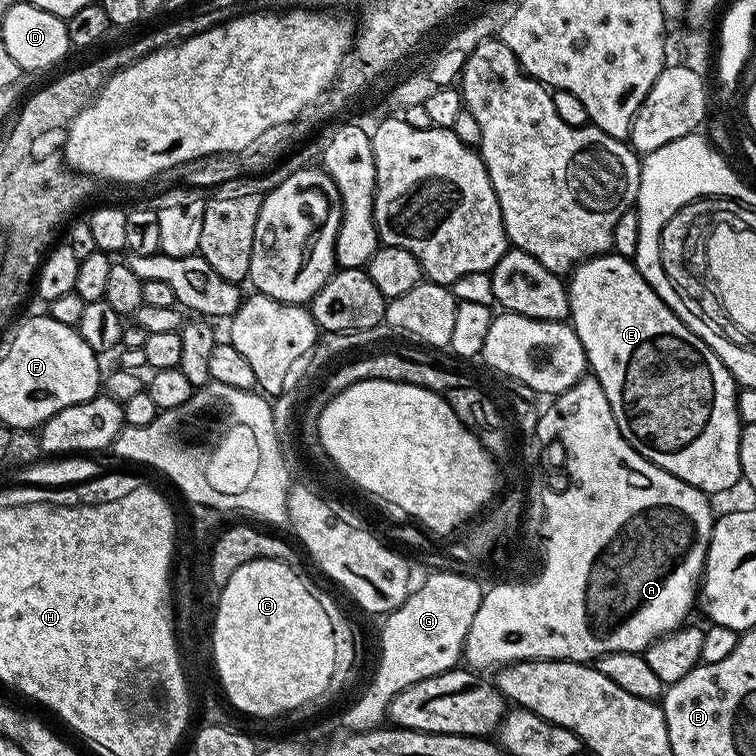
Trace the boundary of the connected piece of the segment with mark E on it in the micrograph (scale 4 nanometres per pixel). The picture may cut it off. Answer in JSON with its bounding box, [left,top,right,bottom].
[566,254,742,494]

